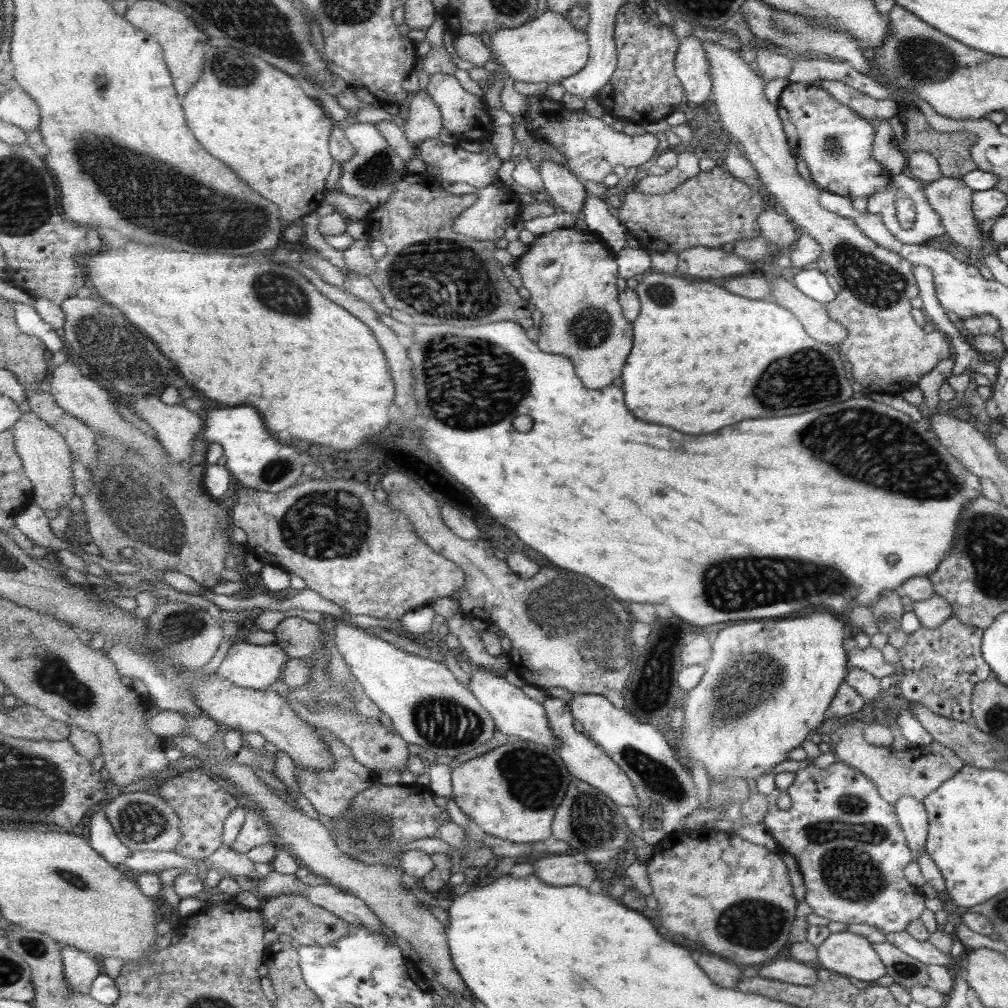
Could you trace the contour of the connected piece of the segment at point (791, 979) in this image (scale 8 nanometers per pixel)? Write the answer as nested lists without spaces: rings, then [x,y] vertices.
[[[793,959],[765,963],[757,971],[761,978],[773,978],[779,982],[791,984],[812,985],[816,981],[816,970],[809,964],[800,963]]]

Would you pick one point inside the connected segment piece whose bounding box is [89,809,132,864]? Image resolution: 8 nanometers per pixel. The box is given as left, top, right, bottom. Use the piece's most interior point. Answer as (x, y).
(103, 837)

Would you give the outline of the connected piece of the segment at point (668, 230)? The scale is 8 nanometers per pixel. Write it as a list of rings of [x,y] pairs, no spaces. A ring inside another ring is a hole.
[[[723,160],[709,171],[701,171],[697,176],[689,178],[681,183],[675,190],[663,194],[647,194],[636,190],[634,187],[627,190],[625,201],[616,210],[616,215],[623,226],[626,226],[631,234],[641,243],[642,250],[654,250],[655,252],[677,252],[696,246],[708,246],[721,249],[733,241],[743,238],[761,237],[759,217],[767,207],[761,193],[753,190],[747,183],[733,178]]]

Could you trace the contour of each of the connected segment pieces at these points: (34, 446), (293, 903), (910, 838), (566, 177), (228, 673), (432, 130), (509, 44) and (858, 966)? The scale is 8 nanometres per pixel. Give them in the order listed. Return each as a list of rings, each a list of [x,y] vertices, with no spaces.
[[[27,411],[14,426],[16,449],[24,462],[24,469],[28,477],[32,479],[34,488],[33,502],[45,510],[57,510],[61,512],[63,507],[71,502],[76,494],[73,472],[74,454],[69,448],[64,436],[56,431],[49,423],[46,423],[33,411]]]
[[[281,895],[270,897],[262,903],[262,916],[277,934],[288,934],[297,945],[329,946],[348,934],[348,922],[329,910],[313,904],[303,895]]]
[[[900,796],[893,806],[896,819],[913,856],[922,853],[927,839],[927,817],[922,801]]]
[[[544,157],[539,163],[546,192],[553,199],[555,206],[560,207],[564,217],[581,214],[589,193],[582,181],[561,160]]]
[[[237,644],[222,660],[217,674],[230,680],[235,686],[251,690],[266,690],[275,684],[284,671],[290,656],[284,647],[259,646],[259,644]]]
[[[425,89],[414,96],[403,114],[403,120],[407,139],[417,147],[422,141],[439,139],[441,128],[444,128],[440,106]]]
[[[547,9],[537,18],[514,29],[496,30],[487,36],[493,60],[515,81],[556,82],[579,74],[588,65],[591,53],[588,33],[579,30],[571,19]]]
[[[847,930],[829,933],[816,946],[816,960],[824,969],[841,976],[875,981],[886,970],[870,944],[865,937]]]

